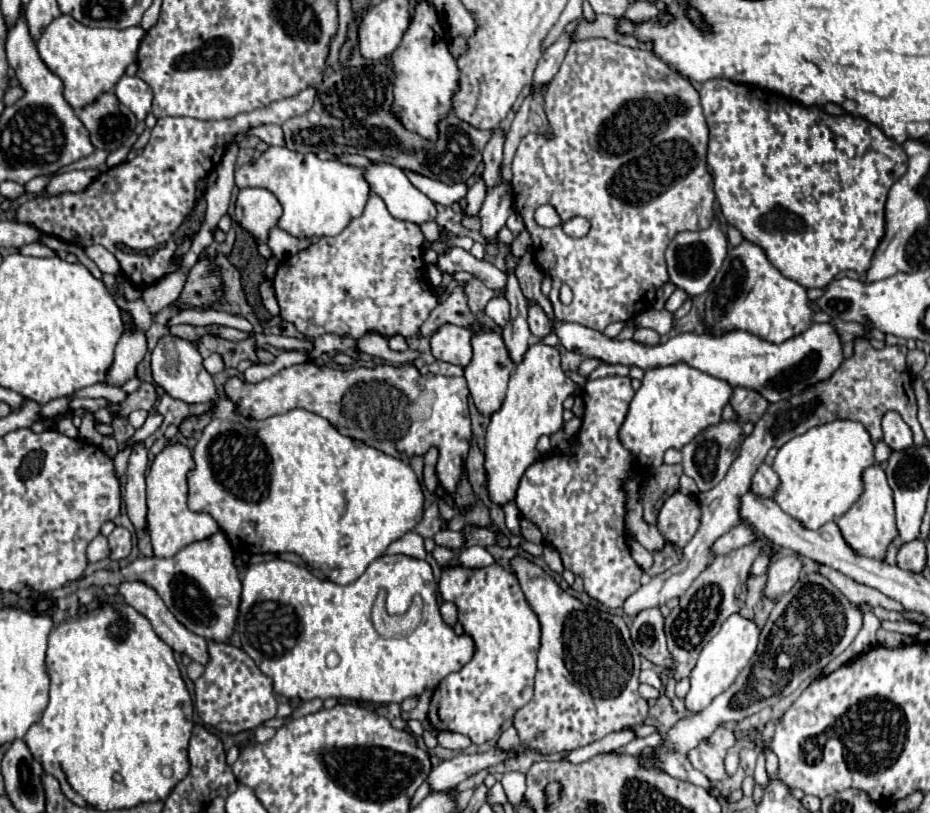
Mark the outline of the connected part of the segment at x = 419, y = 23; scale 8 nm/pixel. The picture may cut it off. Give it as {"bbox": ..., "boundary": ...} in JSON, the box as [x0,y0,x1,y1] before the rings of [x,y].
{"bbox":[391,2,459,138],"boundary":[[[421,2],[415,10],[409,30],[403,36],[401,46],[391,54],[391,66],[395,70],[395,102],[393,112],[405,124],[405,128],[421,134],[423,138],[437,138],[437,120],[451,110],[451,96],[457,90],[459,68],[447,48],[447,34],[435,8],[429,2]]]}

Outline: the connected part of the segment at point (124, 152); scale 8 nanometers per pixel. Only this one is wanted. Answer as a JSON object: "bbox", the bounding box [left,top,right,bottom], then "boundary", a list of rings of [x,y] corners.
{"bbox":[106,147,131,168],"boundary":[[[121,147],[113,152],[111,152],[106,160],[107,167],[113,168],[113,167],[123,163],[124,161],[126,161],[130,150],[131,150],[131,148],[129,148],[129,147]]]}

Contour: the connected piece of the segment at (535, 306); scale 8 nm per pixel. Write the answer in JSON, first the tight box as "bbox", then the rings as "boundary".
{"bbox":[529,300,551,338],"boundary":[[[535,300],[529,302],[529,328],[531,328],[533,336],[537,336],[537,338],[547,336],[549,330],[551,330],[549,318],[545,316],[543,308],[539,306],[539,302],[535,302]]]}

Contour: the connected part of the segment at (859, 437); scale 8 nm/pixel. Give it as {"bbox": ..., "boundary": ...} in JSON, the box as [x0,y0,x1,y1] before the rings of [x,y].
{"bbox":[773,420,875,530],"boundary":[[[835,420],[815,426],[783,444],[775,456],[773,470],[779,474],[779,488],[773,500],[785,514],[791,514],[801,526],[817,530],[843,516],[861,496],[861,472],[875,464],[873,444],[859,422]]]}

